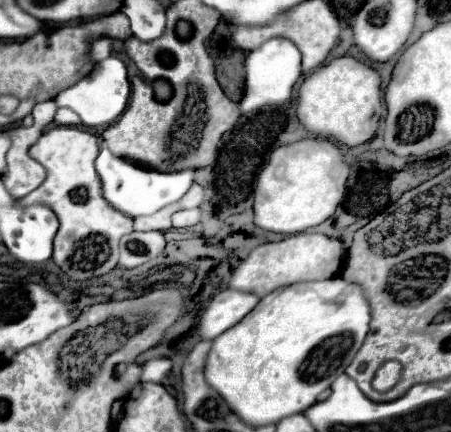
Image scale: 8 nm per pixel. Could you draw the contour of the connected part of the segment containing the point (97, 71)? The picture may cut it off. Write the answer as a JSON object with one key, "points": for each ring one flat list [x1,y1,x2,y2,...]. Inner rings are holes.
{"points":[[111,55,103,61,99,61,95,65,95,69,83,81,79,81,73,87,61,91,55,97,55,103,57,103,57,107,69,107,71,111,75,111,81,117,83,125,89,125,89,127,109,125,123,113,123,109,127,105,127,99,129,99,129,91,131,91,131,87,129,87,125,63]]}

